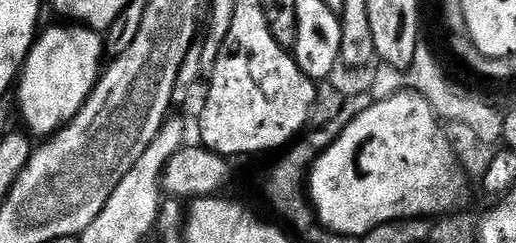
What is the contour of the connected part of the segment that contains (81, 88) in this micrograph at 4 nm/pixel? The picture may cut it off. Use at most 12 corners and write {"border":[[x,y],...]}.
{"border":[[43,28],[16,81],[38,139],[70,123],[104,69],[101,32]]}

